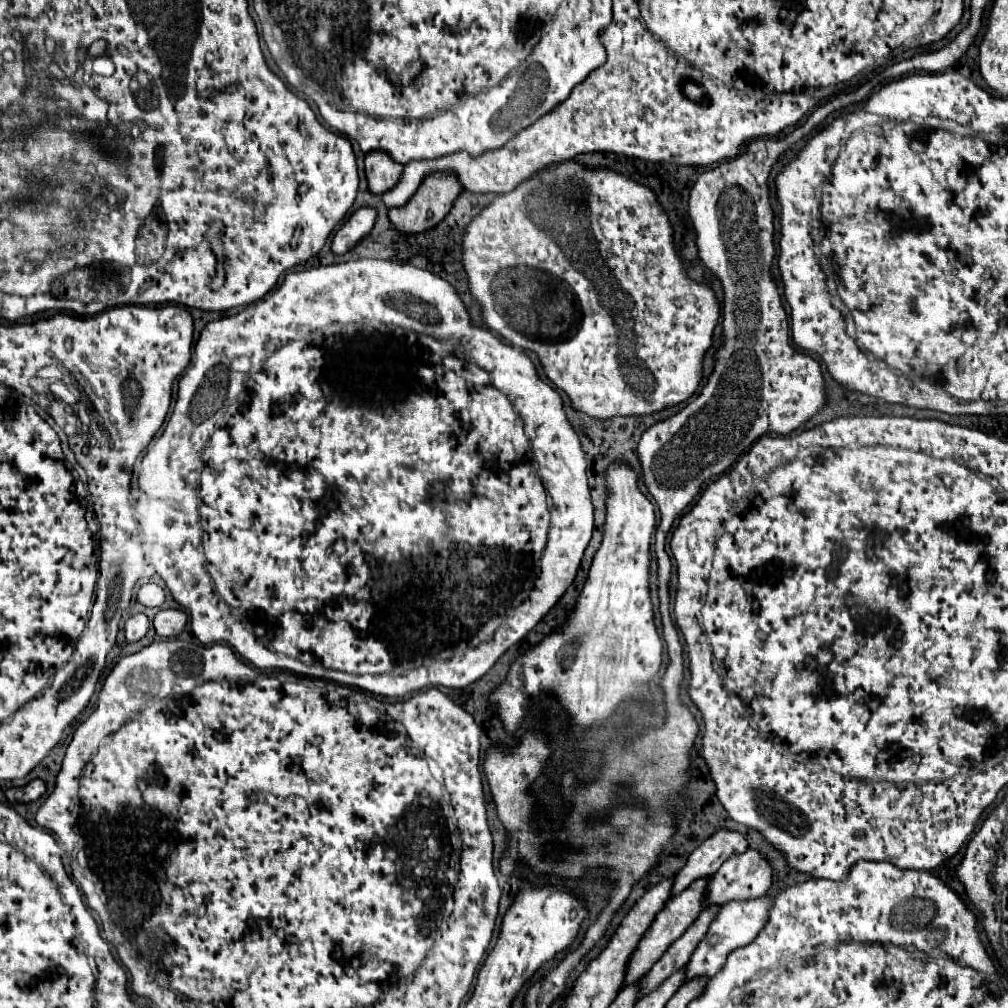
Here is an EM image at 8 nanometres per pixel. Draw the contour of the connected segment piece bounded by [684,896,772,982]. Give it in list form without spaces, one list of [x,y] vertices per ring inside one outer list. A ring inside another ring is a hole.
[[[754,898],[752,902],[744,902],[744,906],[740,906],[740,902],[732,902],[732,906],[724,906],[718,910],[716,918],[712,920],[706,936],[700,940],[698,948],[692,952],[690,962],[686,964],[686,974],[684,974],[684,982],[690,982],[694,978],[702,978],[702,976],[714,976],[722,964],[726,962],[726,956],[752,942],[758,934],[758,930],[764,928],[764,922],[768,918],[768,906],[772,906],[770,898]]]

